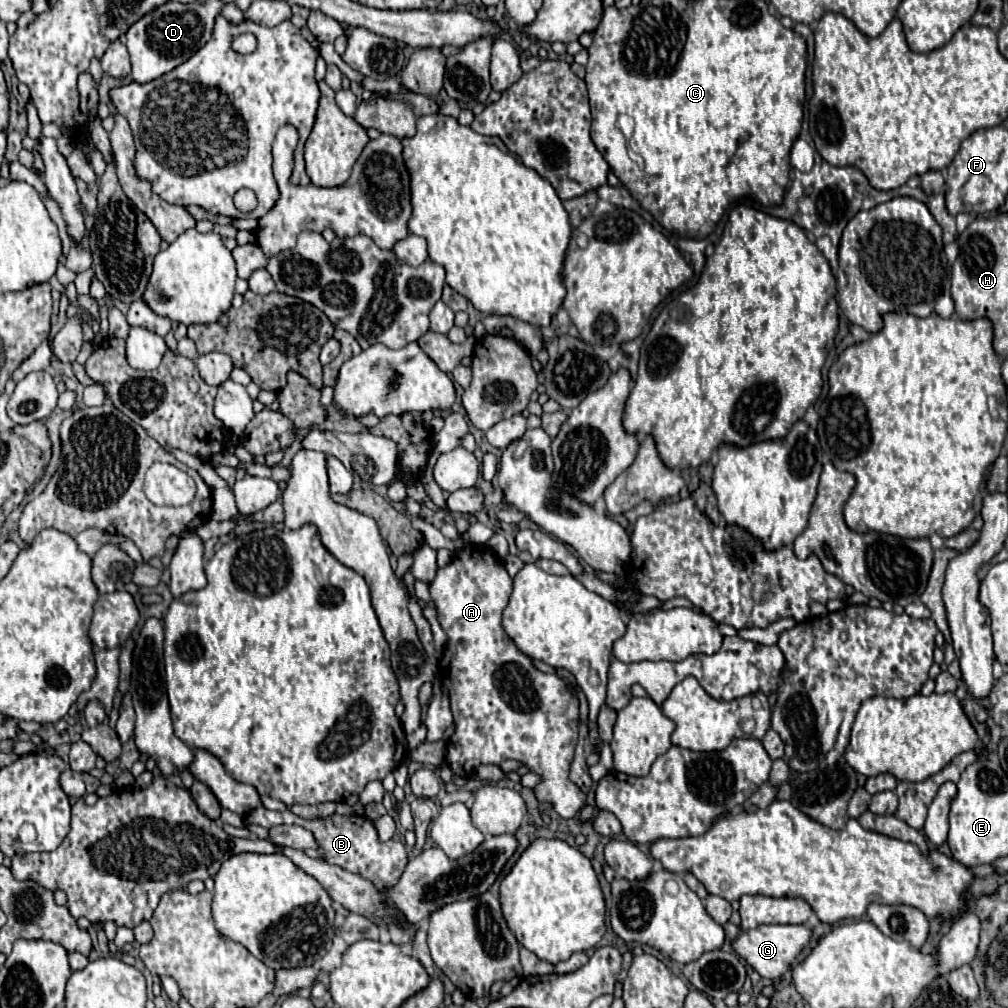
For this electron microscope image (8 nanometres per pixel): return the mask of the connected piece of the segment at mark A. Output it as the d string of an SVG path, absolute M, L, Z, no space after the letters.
M472 543L468 547L464 547L458 555L454 555L452 563L438 569L434 581L430 583L430 597L432 601L436 603L436 609L438 609L438 621L444 629L444 633L448 635L448 645L446 645L446 651L442 655L442 661L440 661L440 675L444 675L444 685L450 693L450 703L452 703L452 715L454 715L454 723L456 723L456 733L452 735L450 743L448 743L448 765L452 769L454 775L470 775L476 767L480 765L498 765L500 761L504 759L516 759L520 763L524 763L532 773L540 775L540 783L534 787L534 795L540 803L550 803L552 809L562 817L562 819L574 819L580 809L586 805L586 795L580 791L578 785L574 785L568 777L568 771L570 771L570 763L572 763L572 757L574 757L574 749L576 749L576 743L578 743L578 699L570 693L568 685L556 675L556 673L542 673L538 671L534 665L532 665L532 659L528 655L524 655L516 645L514 641L506 635L506 631L502 629L502 611L506 609L506 603L510 599L510 593L512 593L512 579L510 575L506 573L504 565L500 563L500 559L488 549L488 547L472 547Z

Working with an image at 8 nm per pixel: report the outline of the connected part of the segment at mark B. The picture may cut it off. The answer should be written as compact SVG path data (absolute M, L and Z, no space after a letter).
M258 807L254 809L248 817L246 817L246 823L248 825L262 825L262 827L272 827L272 825L282 825L282 823L288 823L288 825L300 825L308 831L312 831L316 843L318 843L318 853L322 857L322 861L330 863L330 865L338 865L350 873L356 873L356 875L362 875L366 881L370 881L384 897L386 905L388 907L396 907L392 897L390 897L390 887L394 887L394 883L398 883L398 879L402 877L402 871L406 869L406 863L408 863L408 851L406 851L406 845L402 841L380 841L378 837L378 831L376 831L376 825L374 821L370 821L368 817L362 817L362 815L332 815L328 819L302 819L302 817L296 817L292 811L268 811L266 807Z

